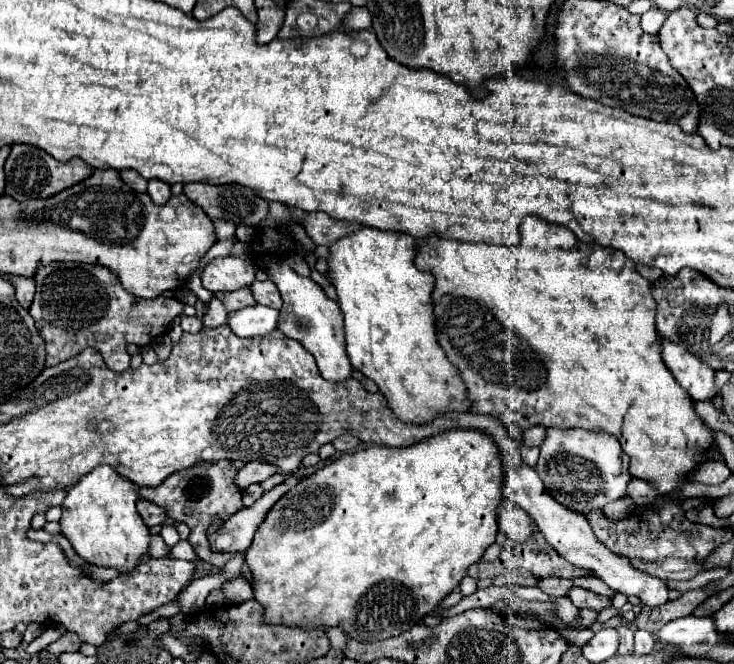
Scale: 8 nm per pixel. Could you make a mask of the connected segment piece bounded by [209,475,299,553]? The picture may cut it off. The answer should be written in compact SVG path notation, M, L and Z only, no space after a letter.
M289 475L289 479L285 479L281 485L265 491L251 507L245 507L245 509L237 511L233 517L229 517L209 537L211 549L227 551L227 553L249 549L253 535L257 533L257 527L265 521L265 515L269 513L269 509L289 491L289 487L295 487L297 483L299 483L299 479L295 475Z

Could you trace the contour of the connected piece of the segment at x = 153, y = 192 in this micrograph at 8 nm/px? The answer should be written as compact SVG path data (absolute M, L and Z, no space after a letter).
M149 181L149 189L147 189L149 197L157 203L157 205L165 205L171 197L171 187L167 183L159 183L159 181Z

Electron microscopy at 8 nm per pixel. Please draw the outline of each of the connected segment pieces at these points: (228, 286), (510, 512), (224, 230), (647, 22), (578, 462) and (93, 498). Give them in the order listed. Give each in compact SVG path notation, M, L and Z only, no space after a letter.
M217 257L213 259L203 275L203 287L209 291L237 291L255 281L255 265L239 257Z
M503 499L499 507L499 529L517 543L525 543L537 533L531 517L511 499Z
M218 219L214 221L216 240L227 239L235 235L236 226L230 221Z
M657 7L649 9L645 15L641 15L641 27L643 27L643 31L647 31L647 33L657 33L657 29L663 25L665 17L667 17L665 11L661 11L661 9L657 9Z
M547 429L547 437L541 445L541 457L535 469L545 487L549 489L551 497L563 507L577 513L603 509L607 503L627 497L627 485L635 479L629 473L629 457L621 449L615 435L585 429Z
M99 465L67 489L67 497L61 505L61 509L63 509L63 515L59 521L61 533L69 539L73 549L87 563L101 565L101 567L115 567L121 573L127 573L137 567L139 557L143 553L147 553L147 547L149 547L149 529L143 523L141 515L137 513L137 501L139 501L139 495L137 495L137 485L133 481L119 475L115 471L115 467L111 467L111 465Z

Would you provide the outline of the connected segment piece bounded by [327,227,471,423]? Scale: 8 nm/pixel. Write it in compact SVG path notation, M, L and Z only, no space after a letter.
M359 227L329 245L327 265L329 277L337 289L337 303L345 319L345 349L351 365L377 383L391 411L399 419L405 419L405 423L427 423L437 413L469 411L471 403L467 399L467 389L459 375L455 375L455 367L451 367L439 343L435 343L435 317L431 315L433 275L429 271L419 271L413 265L413 259L415 237L405 231Z

